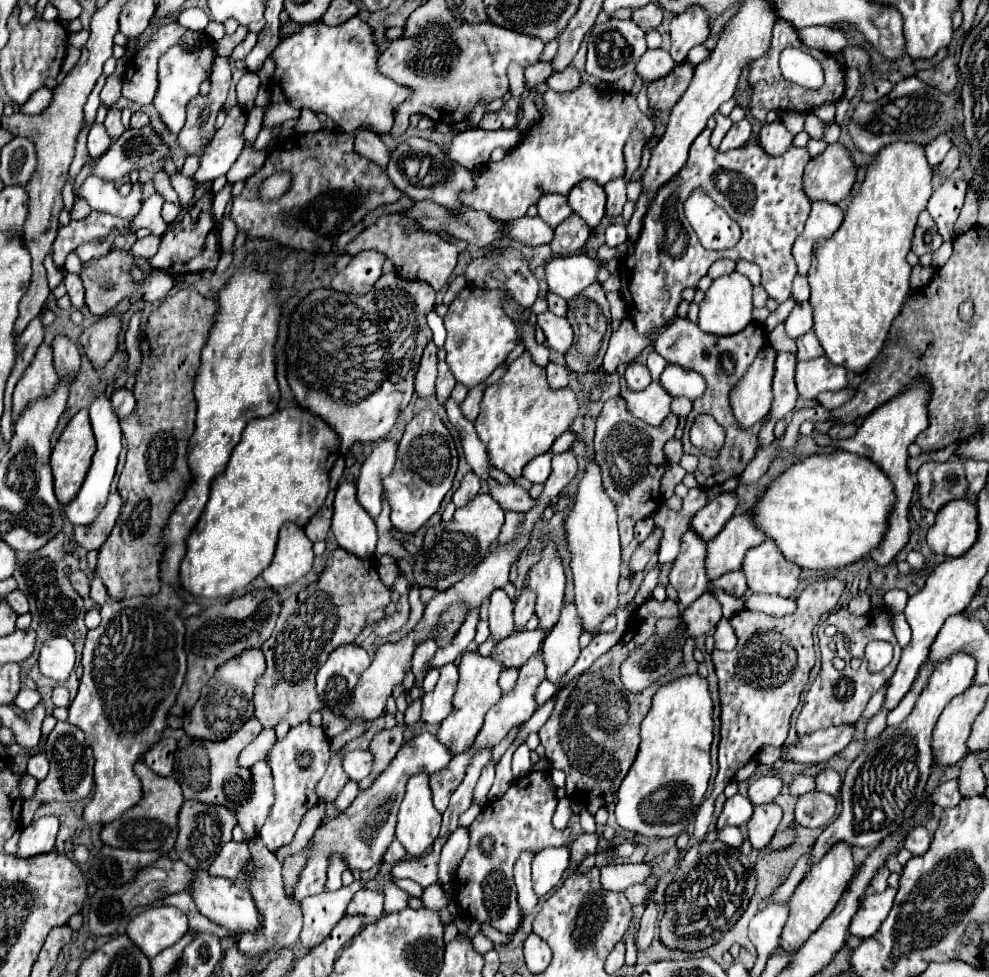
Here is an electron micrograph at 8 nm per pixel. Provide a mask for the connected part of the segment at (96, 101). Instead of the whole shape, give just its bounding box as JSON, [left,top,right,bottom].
[84,75,106,129]

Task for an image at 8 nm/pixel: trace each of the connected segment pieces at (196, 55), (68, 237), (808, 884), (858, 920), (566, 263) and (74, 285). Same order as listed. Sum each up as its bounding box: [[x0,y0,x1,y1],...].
[[154,39,214,135],[54,211,134,269],[780,845,854,951],[848,889,896,939],[544,253,600,301],[64,273,84,309]]

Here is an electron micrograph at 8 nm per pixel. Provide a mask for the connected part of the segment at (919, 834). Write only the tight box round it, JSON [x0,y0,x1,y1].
[904,827,930,855]

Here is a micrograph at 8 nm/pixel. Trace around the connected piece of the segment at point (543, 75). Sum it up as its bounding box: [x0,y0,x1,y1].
[526,63,550,87]

